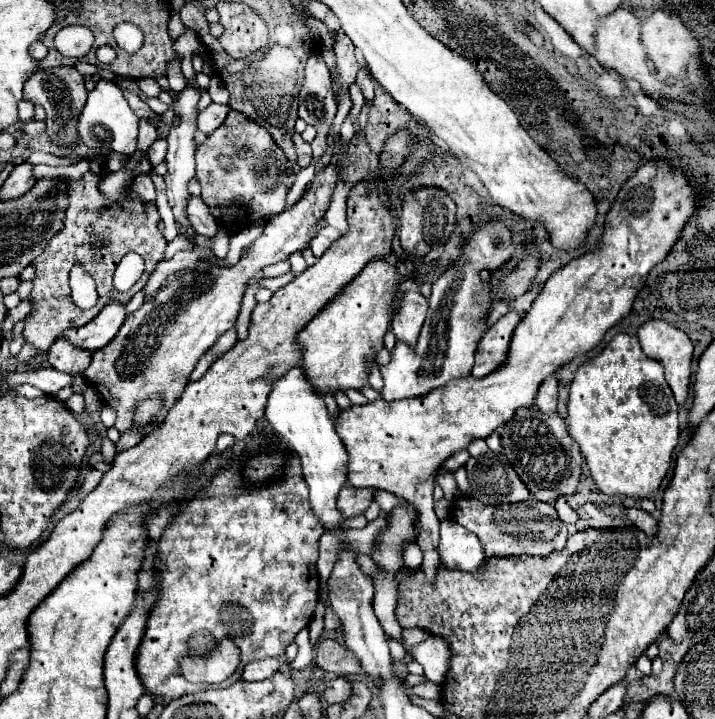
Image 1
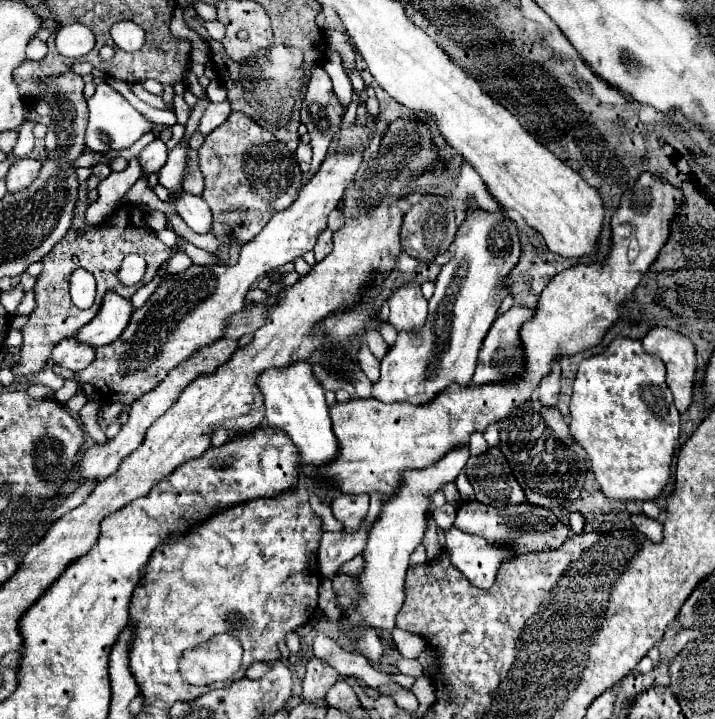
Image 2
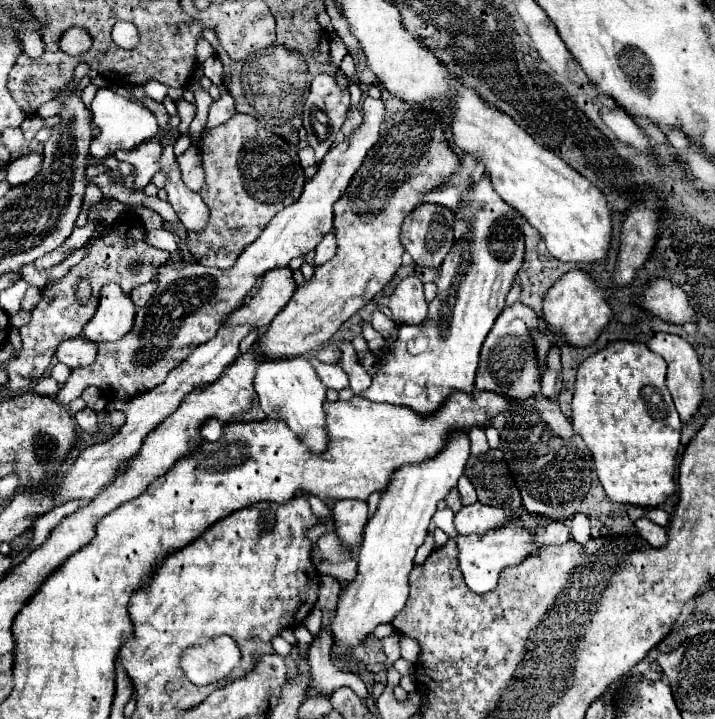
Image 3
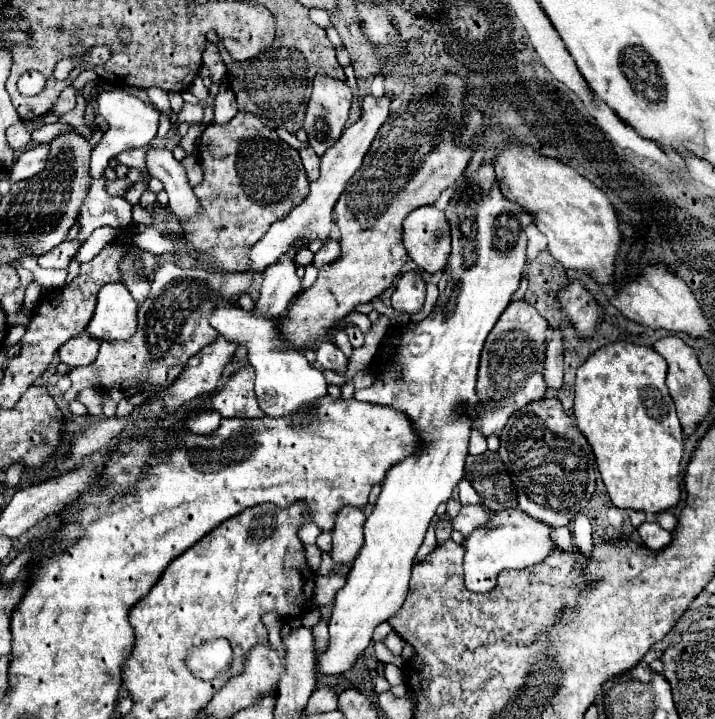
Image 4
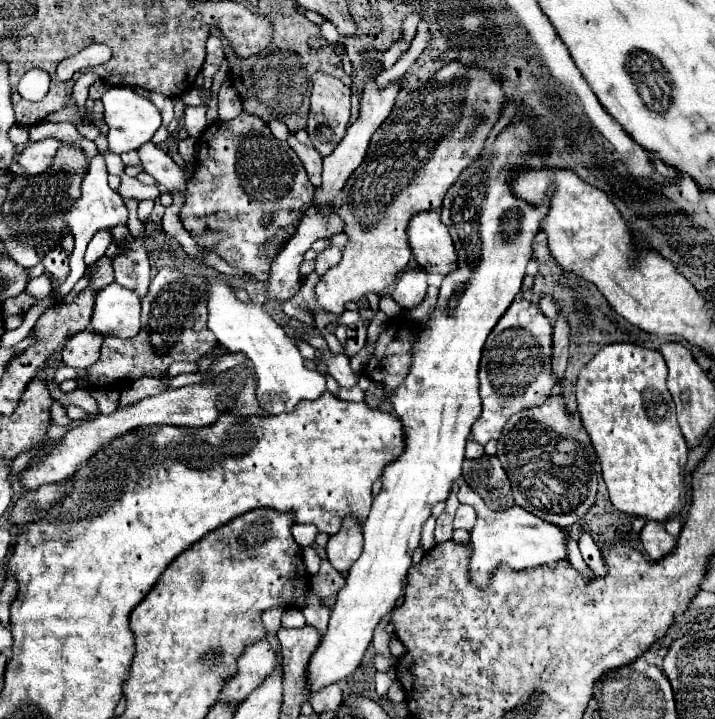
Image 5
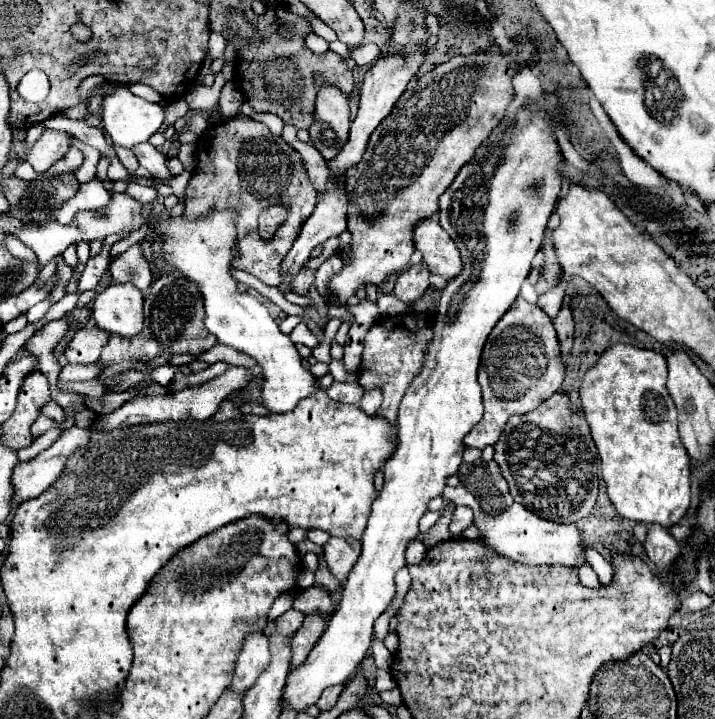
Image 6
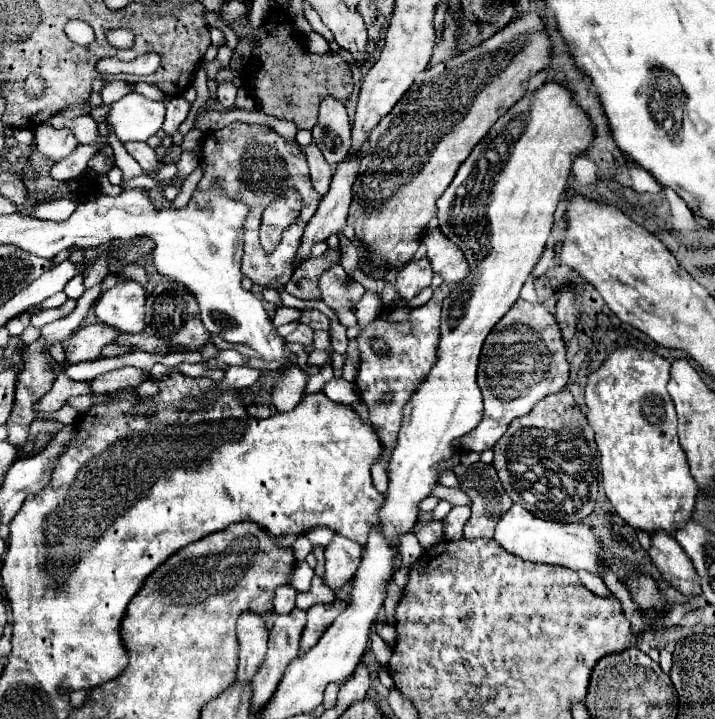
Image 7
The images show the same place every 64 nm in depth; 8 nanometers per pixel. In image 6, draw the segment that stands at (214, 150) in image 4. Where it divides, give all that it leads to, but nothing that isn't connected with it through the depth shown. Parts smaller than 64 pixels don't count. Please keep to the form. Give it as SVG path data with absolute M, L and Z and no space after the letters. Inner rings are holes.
M244 116L234 118L230 122L222 122L216 126L210 126L198 140L198 166L196 174L188 182L186 188L186 210L184 216L196 218L196 216L208 216L212 208L232 208L238 212L236 224L238 224L238 244L236 244L236 258L234 268L244 270L256 278L260 278L268 286L280 286L280 260L288 254L288 248L292 246L292 240L296 240L304 220L314 212L318 192L308 180L304 162L300 154L288 146L280 136L274 136L268 126L256 120L246 120ZM274 204L286 204L288 206L288 220L280 226L276 236L272 240L262 240L258 236L258 216L262 210Z

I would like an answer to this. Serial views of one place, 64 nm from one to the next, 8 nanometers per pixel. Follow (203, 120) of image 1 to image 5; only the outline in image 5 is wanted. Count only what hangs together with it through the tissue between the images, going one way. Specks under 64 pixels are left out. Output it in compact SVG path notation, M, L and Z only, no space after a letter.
M226 80L220 86L218 92L218 114L222 122L228 122L232 118L236 118L242 112L242 104L240 104L240 94L236 94L236 88L232 88L232 82Z

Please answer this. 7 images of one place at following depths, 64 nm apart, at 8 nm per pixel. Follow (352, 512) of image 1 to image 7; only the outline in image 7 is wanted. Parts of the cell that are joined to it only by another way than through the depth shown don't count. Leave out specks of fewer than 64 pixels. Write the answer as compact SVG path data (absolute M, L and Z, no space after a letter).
M332 540L326 546L326 572L324 572L324 584L330 590L340 590L352 576L356 574L356 568L360 566L362 546L354 540Z

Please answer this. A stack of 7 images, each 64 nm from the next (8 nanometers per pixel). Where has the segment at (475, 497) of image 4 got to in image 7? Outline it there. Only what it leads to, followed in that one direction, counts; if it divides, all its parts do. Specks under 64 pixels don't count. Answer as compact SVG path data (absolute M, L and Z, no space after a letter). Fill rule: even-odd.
M436 486L436 492L432 492L432 496L440 498L440 500L448 500L450 504L466 504L468 500L464 496L464 492L460 488L446 488L446 486ZM514 504L500 518L494 540L504 550L508 550L510 554L514 554L522 560L532 560L532 562L542 562L542 564L558 564L558 566L564 566L570 570L588 570L598 578L602 578L602 564L608 566L604 548L602 548L602 540L584 522L564 524L564 522L540 520L540 518L532 516L528 510L524 510L520 504Z

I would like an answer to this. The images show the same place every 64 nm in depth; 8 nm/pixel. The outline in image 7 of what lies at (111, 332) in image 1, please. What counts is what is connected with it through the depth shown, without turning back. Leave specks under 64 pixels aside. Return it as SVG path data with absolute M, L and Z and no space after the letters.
M124 280L112 290L102 292L94 304L96 318L114 326L118 332L142 332L146 288L134 280Z

